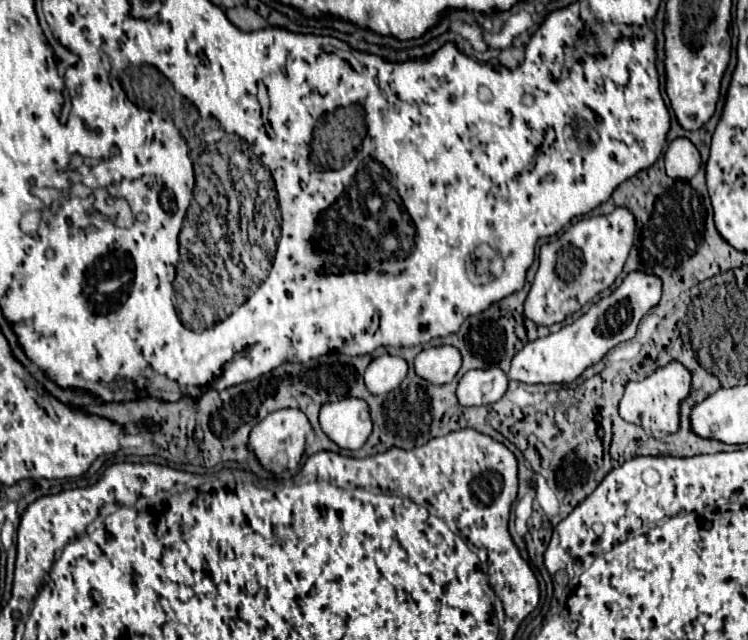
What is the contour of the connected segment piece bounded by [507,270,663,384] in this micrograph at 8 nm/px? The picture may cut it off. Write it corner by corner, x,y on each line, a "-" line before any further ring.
645,270
629,272
621,286
617,286
609,296
591,304
591,308
577,318
573,324
563,326
557,332
547,334
545,338
537,338
527,342
513,358
509,378
525,384
553,384
553,382
573,382
587,366
593,364
593,356
601,356
601,338
611,338
611,348
631,340
637,332
637,324
641,318
659,304
663,292
663,282
655,274
647,274

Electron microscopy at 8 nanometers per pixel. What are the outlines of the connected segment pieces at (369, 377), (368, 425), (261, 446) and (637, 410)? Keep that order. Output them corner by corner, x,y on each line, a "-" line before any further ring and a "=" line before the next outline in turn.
383,354
373,358
365,370
365,386
373,394
385,394
397,388
401,380
407,376
407,362
401,356
=
341,398
321,406
323,432
341,448
359,450
373,430
369,404
363,398
=
283,408
283,410
275,410
267,414
267,418
263,418
253,428
249,436
249,446
269,472
277,474
283,470
295,470
305,452
305,442
307,442
309,432
311,432
311,424
299,408
=
671,360
667,366
659,366
647,378
643,378
639,382
629,382
625,386
625,394
619,404
619,414
623,420
627,420
635,426
661,430
665,434
675,434
675,432
679,432
679,424
681,424
679,406
681,406
681,402
685,402
689,398
691,390
693,390
691,372
679,360

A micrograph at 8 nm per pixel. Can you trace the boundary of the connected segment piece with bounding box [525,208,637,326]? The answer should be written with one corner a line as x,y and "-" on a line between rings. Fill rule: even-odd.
615,208
611,214
575,222
555,240
539,250
539,268
525,300
525,316
537,324
563,322
581,310
591,298
607,290
621,274
635,240
635,216
629,208

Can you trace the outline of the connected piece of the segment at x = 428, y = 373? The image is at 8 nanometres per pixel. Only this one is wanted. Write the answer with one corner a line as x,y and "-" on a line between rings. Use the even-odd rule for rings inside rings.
455,346
425,348
415,358
415,372
431,384
447,384
461,368
461,352

